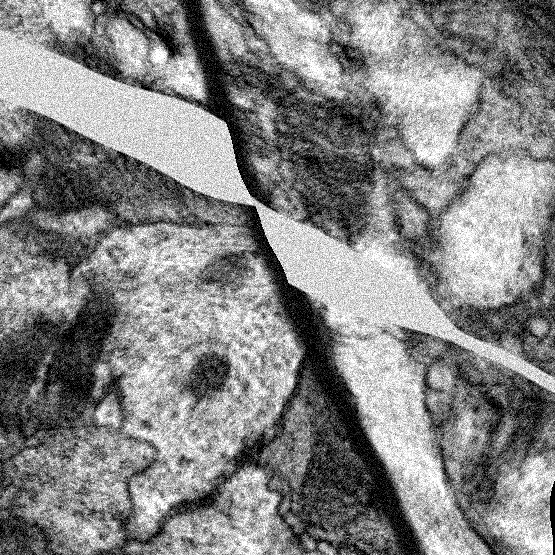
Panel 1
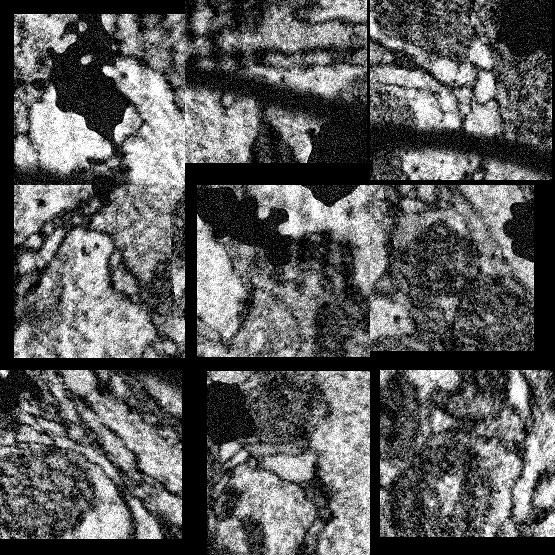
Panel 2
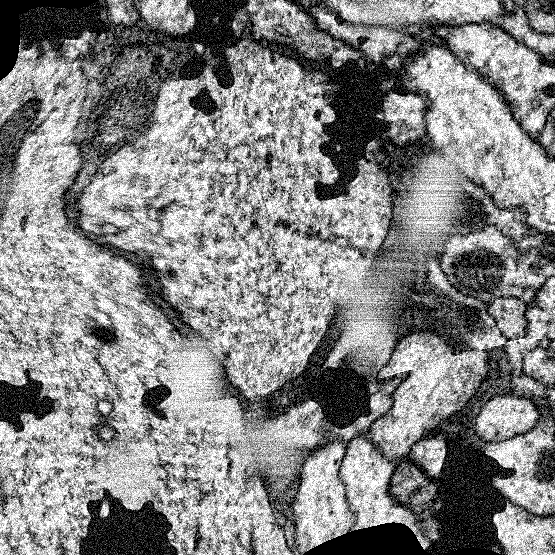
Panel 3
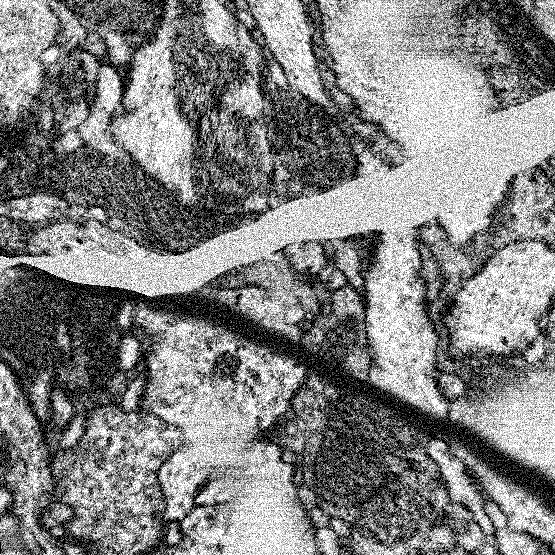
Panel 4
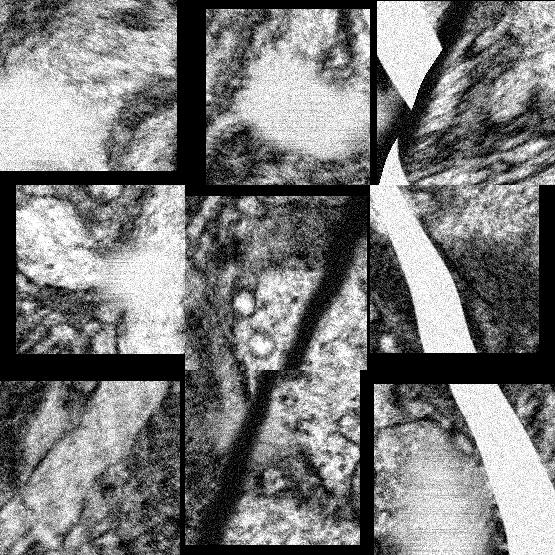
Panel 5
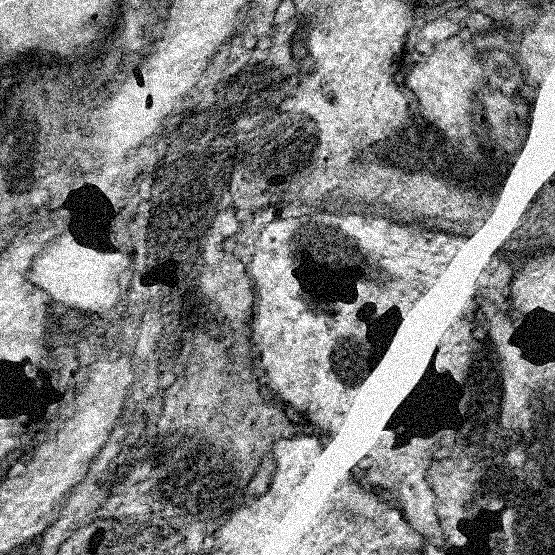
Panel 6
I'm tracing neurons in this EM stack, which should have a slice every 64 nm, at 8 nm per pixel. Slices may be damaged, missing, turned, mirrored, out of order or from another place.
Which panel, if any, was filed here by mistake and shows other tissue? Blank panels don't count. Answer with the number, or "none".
3

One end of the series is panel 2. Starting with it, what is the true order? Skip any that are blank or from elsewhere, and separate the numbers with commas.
2, 6, 1, 4, 5

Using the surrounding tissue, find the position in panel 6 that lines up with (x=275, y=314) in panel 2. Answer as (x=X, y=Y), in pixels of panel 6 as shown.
(x=72, y=135)

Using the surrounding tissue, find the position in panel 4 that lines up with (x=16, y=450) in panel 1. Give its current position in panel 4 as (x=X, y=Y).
(x=53, y=453)

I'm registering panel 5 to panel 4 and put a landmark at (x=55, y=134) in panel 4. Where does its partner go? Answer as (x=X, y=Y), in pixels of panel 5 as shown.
(x=490, y=109)

